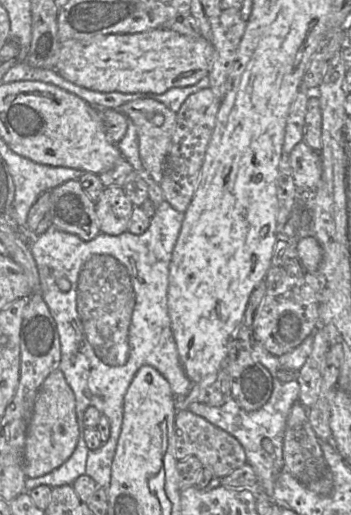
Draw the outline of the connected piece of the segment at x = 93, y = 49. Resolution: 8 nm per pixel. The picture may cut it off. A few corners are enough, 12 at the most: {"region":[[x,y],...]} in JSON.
{"region":[[168,29],[62,43],[55,71],[99,92],[208,76],[213,46]]}

